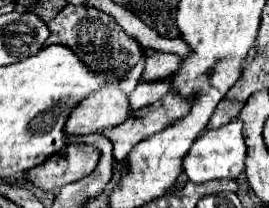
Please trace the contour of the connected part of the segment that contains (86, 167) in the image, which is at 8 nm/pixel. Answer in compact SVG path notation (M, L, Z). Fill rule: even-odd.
M68 144L66 150L52 156L52 160L46 160L40 164L40 168L32 168L28 172L28 180L42 190L58 192L64 184L88 176L96 168L98 160L100 152L94 146Z

